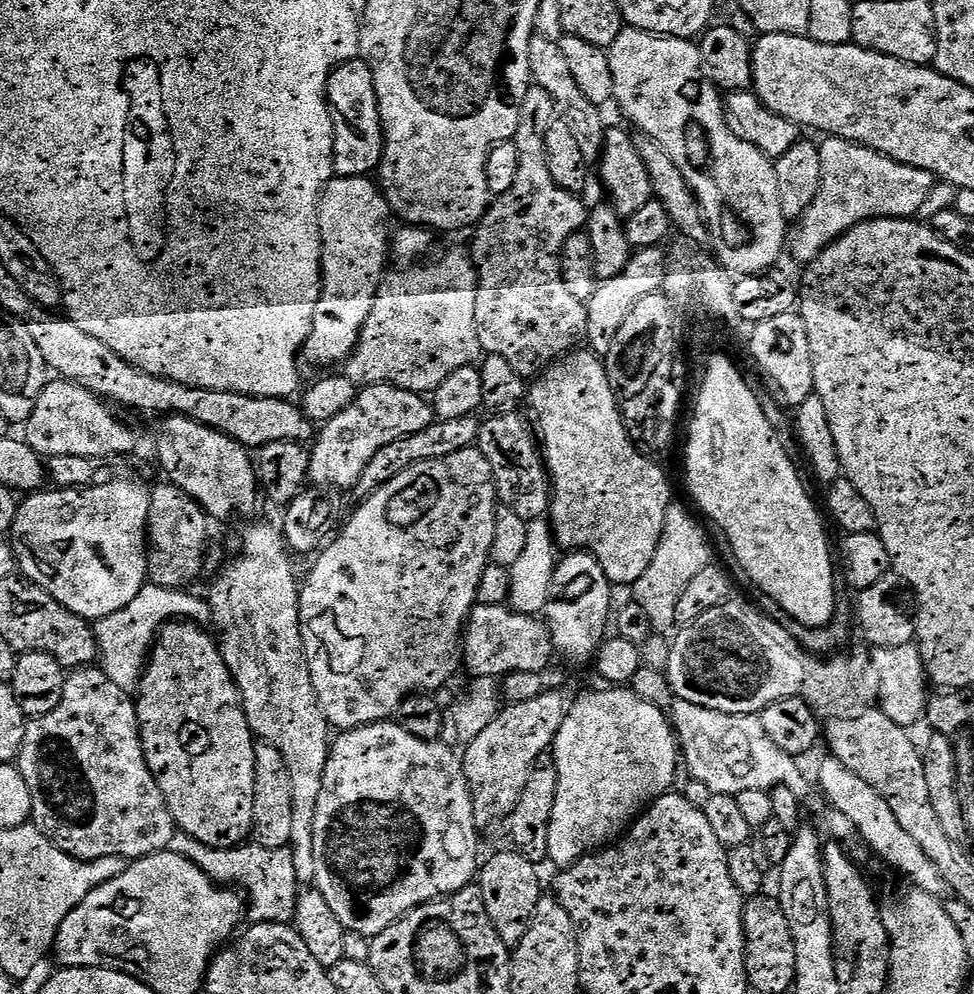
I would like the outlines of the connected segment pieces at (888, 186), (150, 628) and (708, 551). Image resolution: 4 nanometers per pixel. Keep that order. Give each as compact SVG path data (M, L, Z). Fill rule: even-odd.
M837 136L825 139L820 144L822 154L822 186L818 190L818 198L806 210L806 214L798 221L800 228L796 237L791 237L790 252L801 266L813 264L829 246L840 237L845 236L854 226L865 224L867 220L903 220L915 217L916 212L924 208L924 203L932 196L932 187L938 184L936 177L931 176L926 170L906 166L880 152L870 150L861 144L843 140Z
M146 582L142 590L134 594L134 602L126 602L122 610L114 610L114 614L106 614L106 618L95 621L102 670L110 678L110 682L114 682L114 686L122 686L122 690L129 694L139 693L140 683L144 680L144 669L148 667L148 657L156 647L156 637L167 624L191 622L204 626L211 621L211 603L205 597L203 600L190 593L191 591L182 588L167 588Z
M679 502L669 504L658 550L654 550L654 558L650 566L646 566L646 574L642 574L642 578L638 578L638 582L630 588L630 592L636 595L641 614L648 619L654 631L671 633L677 627L676 611L682 590L690 586L694 574L698 574L698 570L705 568L712 559L712 548L699 522Z

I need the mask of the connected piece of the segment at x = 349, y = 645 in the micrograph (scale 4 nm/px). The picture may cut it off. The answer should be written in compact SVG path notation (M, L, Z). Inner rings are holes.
M473 446L466 450L458 450L458 454L450 454L441 460L431 460L430 462L422 462L410 466L410 470L406 470L402 474L398 474L398 478L394 478L390 482L386 482L386 486L382 486L373 492L371 496L363 501L364 505L357 510L356 513L347 517L346 523L335 533L334 539L315 557L316 565L308 572L308 577L303 577L302 587L300 589L300 629L302 630L302 642L304 643L304 653L308 659L310 666L310 676L314 682L314 690L322 712L327 718L329 725L333 729L340 732L348 732L351 728L361 728L367 724L379 724L388 722L393 719L400 711L400 705L413 694L432 694L435 693L435 688L440 688L456 671L461 671L462 668L462 637L465 627L468 623L468 616L471 615L473 608L476 607L478 601L478 584L482 582L482 570L486 570L486 566L490 563L490 542L494 542L494 518L498 507L498 497L496 495L496 483L492 477L490 470L490 462L486 462L486 458L480 453L479 447Z

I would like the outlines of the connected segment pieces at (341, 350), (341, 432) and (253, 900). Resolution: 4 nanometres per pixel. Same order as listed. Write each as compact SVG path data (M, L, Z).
M336 176L331 182L324 187L324 192L320 195L320 241L322 242L322 262L320 263L320 297L318 298L318 306L314 310L314 322L312 329L308 335L308 340L304 344L303 355L312 364L324 368L320 370L328 370L331 364L343 365L348 357L358 346L360 335L362 334L362 326L366 326L366 318L370 318L370 306L374 306L374 298L380 289L380 283L384 281L386 269L390 264L390 228L388 232L388 223L393 223L394 217L392 209L388 207L383 192L375 183L371 184L368 176Z
M371 384L368 388L360 388L354 402L350 402L350 406L342 410L338 418L330 418L317 431L320 433L316 436L316 445L310 448L312 461L308 471L309 481L316 486L337 490L355 489L362 478L362 470L366 470L370 458L374 458L382 446L422 434L422 430L433 423L431 403L421 393L393 384Z
M177 831L171 851L194 862L202 874L217 884L244 888L246 916L252 924L292 924L295 921L296 898L302 891L302 885L298 874L294 874L291 847L267 848L255 842L245 842L234 848L208 848L206 842L198 842L198 838Z

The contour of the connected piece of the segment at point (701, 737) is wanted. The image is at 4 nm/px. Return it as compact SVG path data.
M676 700L674 713L670 723L675 731L679 751L682 753L682 764L688 767L687 775L693 780L710 786L712 795L726 794L737 796L742 790L766 790L771 792L778 786L786 786L794 790L794 794L807 797L808 780L804 772L799 768L797 757L786 754L770 742L766 730L762 730L762 722L759 715L750 714L722 714L718 710L706 710L706 706L694 706L694 702Z

